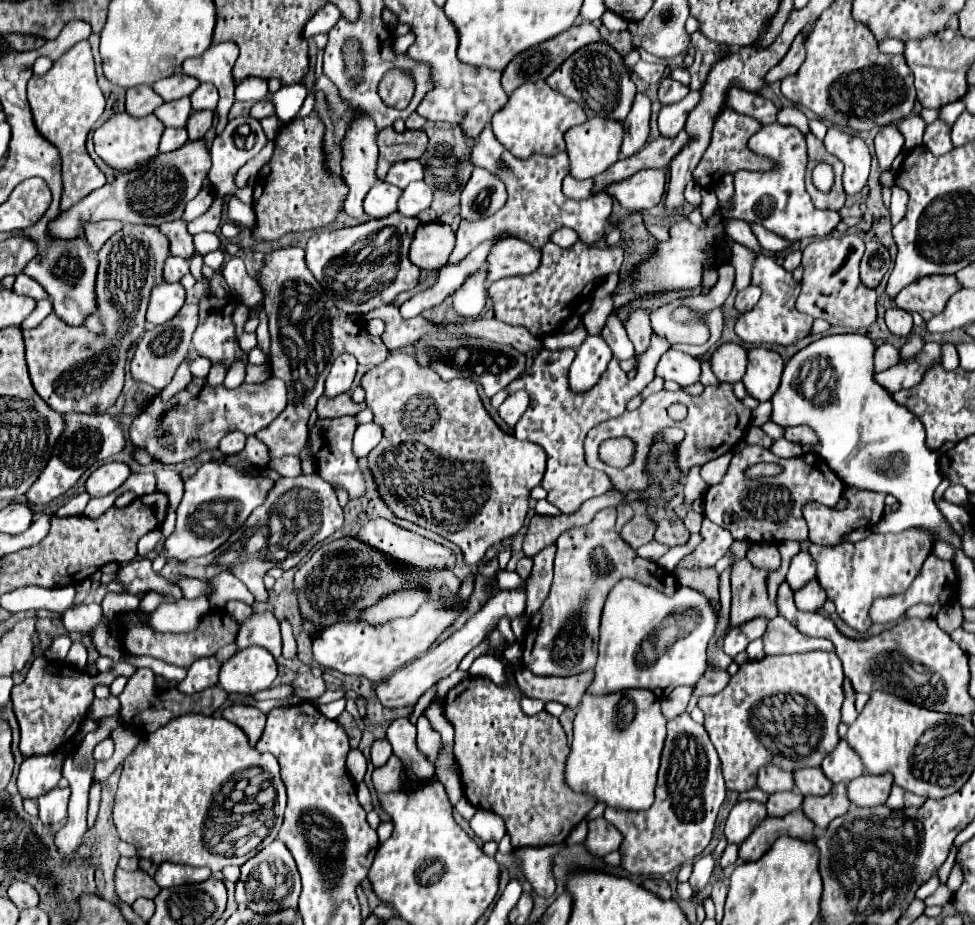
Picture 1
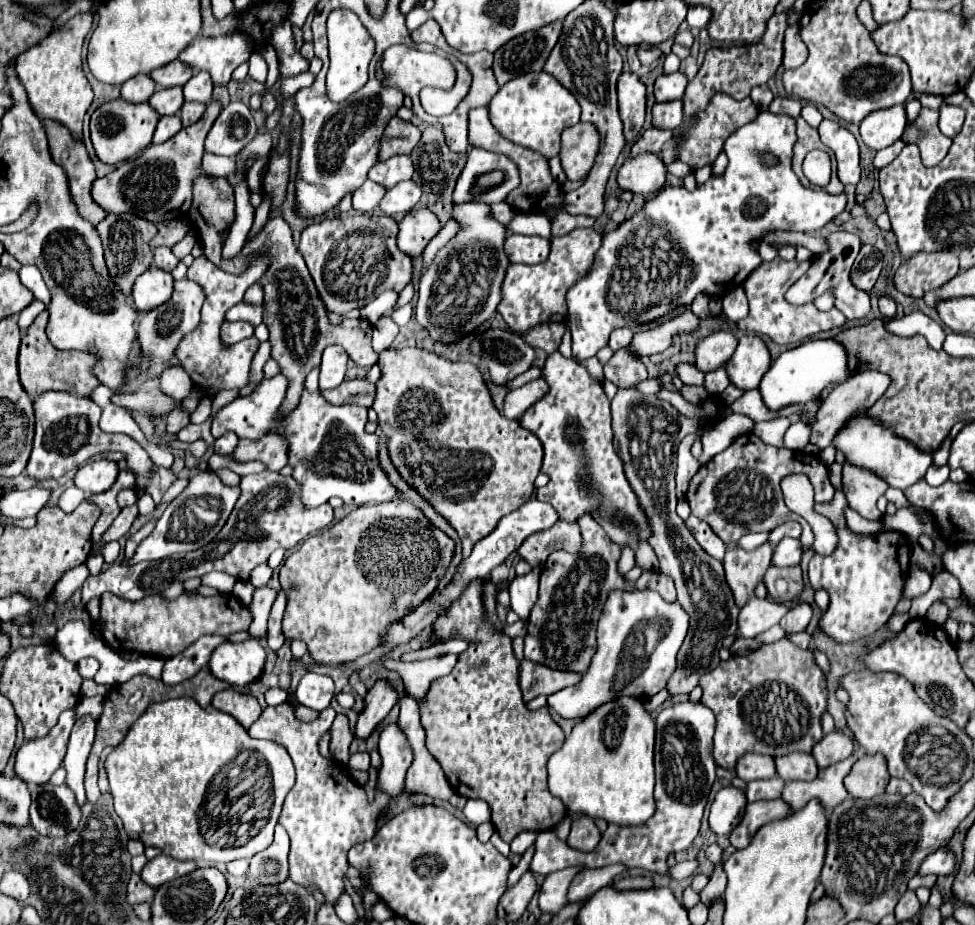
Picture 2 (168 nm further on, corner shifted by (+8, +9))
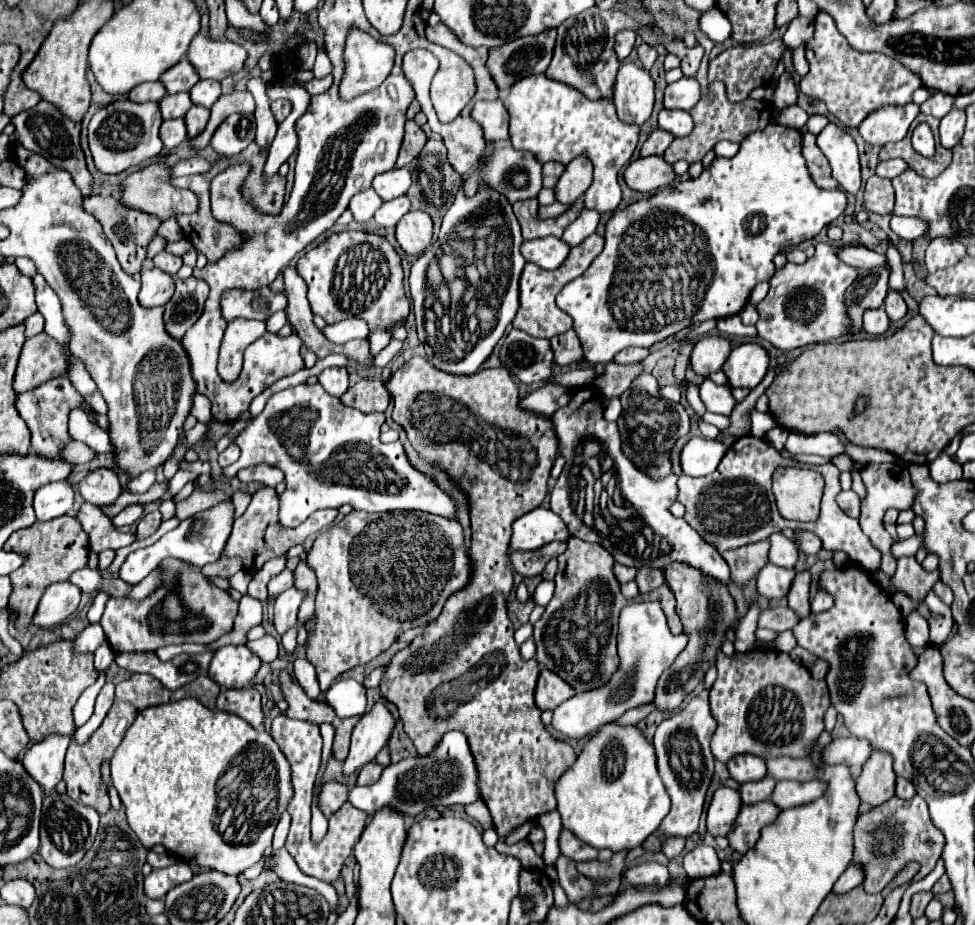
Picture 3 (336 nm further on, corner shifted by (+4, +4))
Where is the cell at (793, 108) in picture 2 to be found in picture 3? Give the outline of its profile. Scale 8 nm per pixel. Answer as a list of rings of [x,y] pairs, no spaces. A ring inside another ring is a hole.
[[[800,106],[784,108],[784,110],[776,112],[776,116],[778,116],[778,124],[784,124],[784,126],[790,126],[796,130],[800,130],[808,122],[808,112],[802,110]]]

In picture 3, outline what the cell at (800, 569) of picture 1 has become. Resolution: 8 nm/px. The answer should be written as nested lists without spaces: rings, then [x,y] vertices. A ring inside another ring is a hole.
[[[774,534],[770,538],[768,560],[782,568],[794,568],[798,560],[798,546],[792,540],[788,540],[784,534]]]

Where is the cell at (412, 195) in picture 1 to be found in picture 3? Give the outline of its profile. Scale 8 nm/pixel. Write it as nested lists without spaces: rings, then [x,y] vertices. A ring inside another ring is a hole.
[[[400,196],[392,202],[384,202],[378,212],[374,214],[374,220],[376,224],[380,224],[382,228],[388,228],[388,226],[396,226],[398,220],[410,210],[410,200],[408,196]]]

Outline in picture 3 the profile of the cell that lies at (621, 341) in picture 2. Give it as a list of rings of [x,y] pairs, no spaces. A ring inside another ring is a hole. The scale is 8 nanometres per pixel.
[[[626,348],[616,356],[616,362],[618,364],[634,364],[634,362],[642,362],[648,354],[650,354],[650,350],[646,350],[646,348]]]

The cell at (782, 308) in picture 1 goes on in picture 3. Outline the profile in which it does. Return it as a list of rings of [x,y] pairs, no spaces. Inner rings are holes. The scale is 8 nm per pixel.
[[[818,242],[816,254],[804,264],[786,264],[770,278],[768,296],[756,306],[760,322],[756,322],[760,338],[778,350],[794,350],[808,344],[832,342],[846,334],[848,316],[844,314],[844,290],[856,280],[858,270],[838,258],[838,246]]]

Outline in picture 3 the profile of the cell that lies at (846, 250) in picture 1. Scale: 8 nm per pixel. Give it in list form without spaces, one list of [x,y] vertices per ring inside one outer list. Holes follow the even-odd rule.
[[[884,308],[878,310],[868,310],[864,314],[864,330],[872,336],[882,336],[890,328],[890,318],[886,316]]]

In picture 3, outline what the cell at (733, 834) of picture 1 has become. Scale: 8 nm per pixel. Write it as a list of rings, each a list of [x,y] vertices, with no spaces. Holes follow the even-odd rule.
[[[720,786],[714,792],[712,802],[708,806],[708,814],[706,814],[708,834],[712,834],[714,838],[716,836],[726,836],[730,832],[740,808],[742,808],[740,794],[732,788]]]

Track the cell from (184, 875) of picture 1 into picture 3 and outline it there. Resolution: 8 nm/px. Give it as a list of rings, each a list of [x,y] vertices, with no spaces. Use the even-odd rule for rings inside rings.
[[[174,864],[162,870],[152,870],[150,876],[144,878],[144,892],[148,898],[164,898],[170,888],[188,882],[192,878],[192,870],[188,864]]]

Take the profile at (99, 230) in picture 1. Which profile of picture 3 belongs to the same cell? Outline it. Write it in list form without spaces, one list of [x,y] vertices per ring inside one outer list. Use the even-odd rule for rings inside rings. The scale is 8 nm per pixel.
[[[42,100],[38,106],[34,106],[28,112],[20,112],[18,116],[12,118],[12,124],[16,126],[16,138],[18,142],[30,150],[36,152],[40,156],[44,156],[46,160],[50,160],[56,168],[62,168],[66,172],[72,174],[74,184],[80,188],[80,192],[84,196],[90,194],[90,186],[92,186],[92,176],[86,168],[84,162],[84,152],[80,148],[80,124],[68,120],[64,114],[58,112],[58,108],[54,104],[48,104],[46,100]]]

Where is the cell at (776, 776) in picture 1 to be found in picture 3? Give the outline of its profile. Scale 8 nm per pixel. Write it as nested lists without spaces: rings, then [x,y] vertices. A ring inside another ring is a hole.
[[[752,754],[734,756],[732,760],[726,762],[726,766],[728,766],[730,778],[734,778],[740,784],[754,782],[754,780],[760,780],[760,776],[766,776],[764,760],[758,756],[752,756]]]

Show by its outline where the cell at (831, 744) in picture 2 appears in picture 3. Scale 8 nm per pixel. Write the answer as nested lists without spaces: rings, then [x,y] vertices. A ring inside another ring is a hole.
[[[850,736],[832,740],[822,756],[826,764],[846,764],[850,768],[860,768],[870,758],[870,752],[872,746],[868,746],[868,740]]]

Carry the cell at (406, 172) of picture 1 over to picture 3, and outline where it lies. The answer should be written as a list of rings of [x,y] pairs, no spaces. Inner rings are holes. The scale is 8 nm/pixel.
[[[394,168],[382,172],[374,178],[372,188],[378,192],[382,200],[394,200],[408,192],[410,188],[410,170],[408,168]]]

